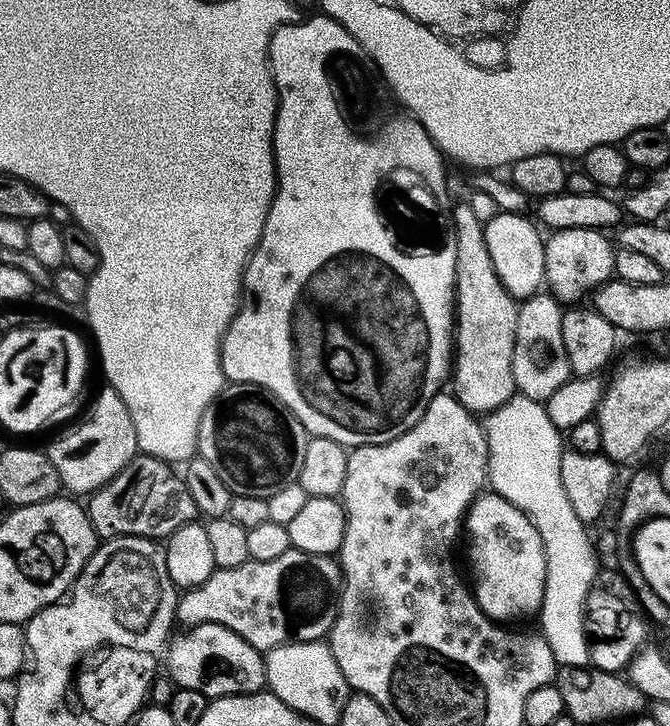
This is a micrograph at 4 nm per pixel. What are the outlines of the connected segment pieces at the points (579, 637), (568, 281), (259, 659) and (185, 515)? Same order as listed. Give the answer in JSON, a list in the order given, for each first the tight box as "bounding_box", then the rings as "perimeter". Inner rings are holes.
[{"bounding_box":[483,394,596,668],"perimeter":[[[519,394],[511,396],[502,406],[498,406],[493,412],[487,413],[486,419],[483,421],[484,432],[488,436],[488,479],[490,481],[491,491],[496,492],[502,498],[506,498],[514,506],[518,506],[518,510],[522,510],[522,514],[526,514],[526,518],[530,518],[530,522],[534,522],[534,526],[542,534],[542,546],[546,554],[546,586],[544,587],[544,597],[542,598],[542,606],[538,613],[539,631],[546,638],[546,642],[550,642],[550,650],[554,650],[554,658],[557,665],[565,668],[583,668],[589,663],[588,658],[588,632],[584,628],[584,607],[588,593],[594,587],[592,579],[596,576],[596,548],[592,545],[592,540],[588,537],[589,529],[580,521],[578,514],[574,514],[574,506],[570,506],[570,498],[566,498],[566,490],[562,486],[562,474],[560,473],[560,454],[562,445],[560,445],[561,429],[554,426],[554,422],[550,420],[550,414],[547,407],[539,400],[531,400],[528,396]]]},{"bounding_box":[544,228,616,306],"perimeter":[[[571,228],[570,230],[555,229],[544,241],[546,254],[546,270],[544,279],[551,295],[561,305],[572,306],[589,295],[598,285],[613,279],[616,267],[614,258],[616,248],[613,241],[608,240],[603,231],[594,228]],[[552,236],[552,237],[551,237]],[[552,287],[552,288],[551,288]]]},{"bounding_box":[166,624,268,698],"perimeter":[[[199,624],[193,628],[184,630],[184,633],[173,635],[166,648],[166,657],[168,656],[167,675],[171,677],[176,688],[185,688],[186,690],[198,690],[198,694],[206,694],[210,698],[218,696],[245,696],[251,692],[265,691],[268,683],[266,666],[264,665],[264,656],[246,638],[234,634],[221,624]]]},{"bounding_box":[86,454,198,541],"perimeter":[[[137,454],[110,482],[106,482],[97,492],[91,493],[86,500],[86,511],[89,522],[93,524],[101,541],[113,540],[115,536],[141,536],[147,540],[163,541],[174,530],[193,523],[198,513],[194,506],[194,498],[190,498],[190,490],[186,490],[183,475],[176,472],[167,460],[160,460],[157,456]]]}]

